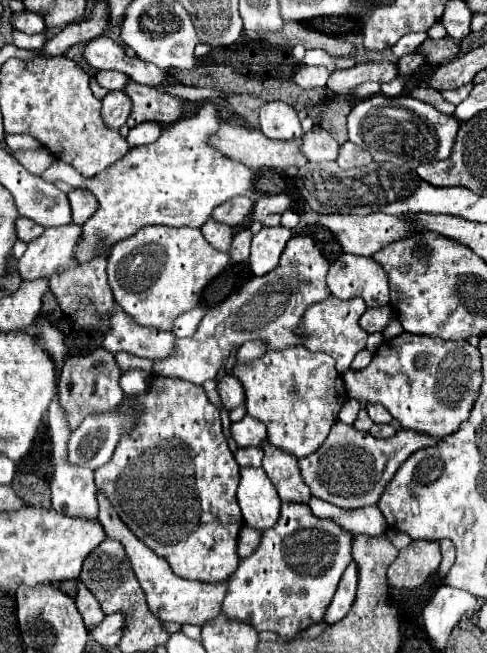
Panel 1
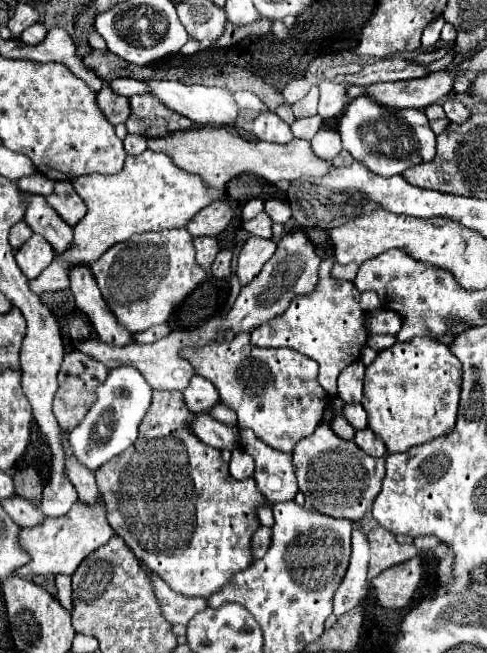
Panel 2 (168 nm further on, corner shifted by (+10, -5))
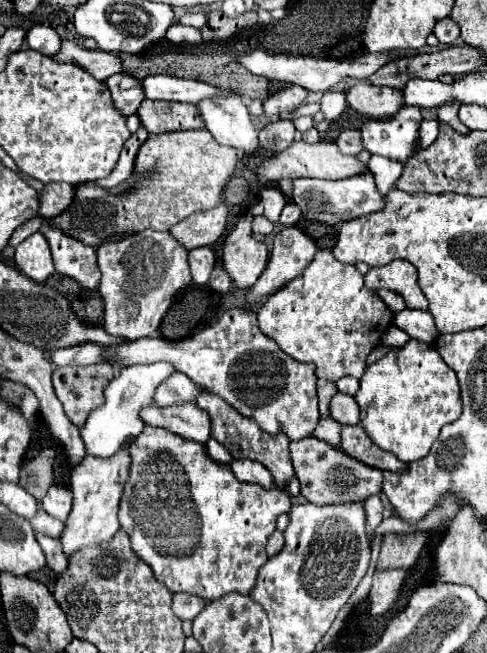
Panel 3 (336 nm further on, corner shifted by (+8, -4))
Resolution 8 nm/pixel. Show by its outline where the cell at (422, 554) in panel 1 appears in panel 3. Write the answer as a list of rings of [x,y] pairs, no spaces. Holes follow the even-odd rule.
[[[377,570],[373,574],[373,586],[367,596],[371,616],[379,616],[393,606],[393,602],[401,592],[405,574],[407,574],[405,570],[385,570],[385,572]]]

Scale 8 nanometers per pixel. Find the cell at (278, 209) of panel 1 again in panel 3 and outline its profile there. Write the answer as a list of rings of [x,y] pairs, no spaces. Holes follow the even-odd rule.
[[[287,202],[287,204],[285,204],[285,208],[283,208],[283,212],[281,212],[279,222],[281,222],[283,226],[293,226],[293,224],[297,224],[297,220],[299,220],[299,218],[301,218],[299,206],[297,206],[297,204],[293,204],[293,202]]]

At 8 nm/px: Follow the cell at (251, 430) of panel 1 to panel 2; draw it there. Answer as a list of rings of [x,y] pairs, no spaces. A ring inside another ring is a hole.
[[[199,413],[191,423],[193,433],[209,447],[215,449],[237,449],[239,447],[239,429],[233,425],[221,425],[209,413]]]

